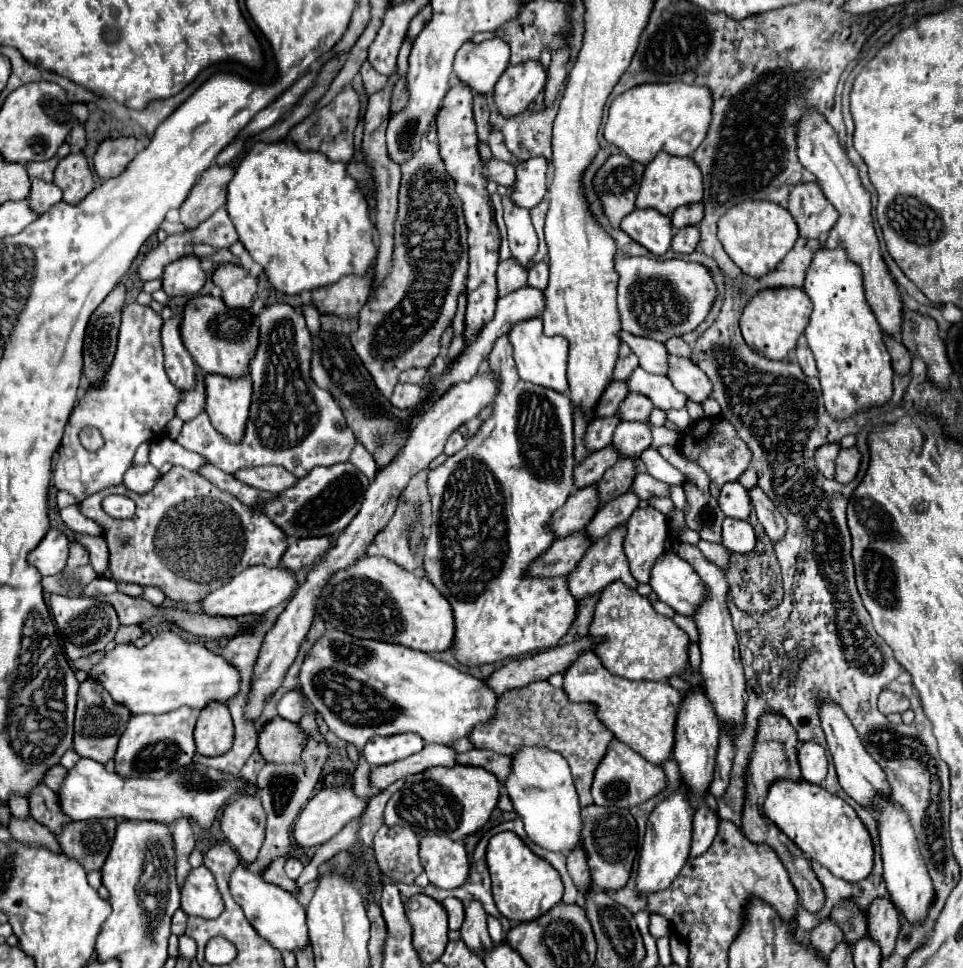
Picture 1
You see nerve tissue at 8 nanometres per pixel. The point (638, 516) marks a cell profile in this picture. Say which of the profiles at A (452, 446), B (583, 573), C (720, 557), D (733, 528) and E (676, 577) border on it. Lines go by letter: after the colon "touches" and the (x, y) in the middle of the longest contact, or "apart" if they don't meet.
A: apart
B: touches (626, 556)
C: apart
D: apart
E: touches (652, 566)

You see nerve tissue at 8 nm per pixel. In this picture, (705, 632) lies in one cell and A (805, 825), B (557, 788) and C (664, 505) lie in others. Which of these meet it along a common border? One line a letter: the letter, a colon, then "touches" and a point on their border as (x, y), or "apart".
A: apart
B: apart
C: apart

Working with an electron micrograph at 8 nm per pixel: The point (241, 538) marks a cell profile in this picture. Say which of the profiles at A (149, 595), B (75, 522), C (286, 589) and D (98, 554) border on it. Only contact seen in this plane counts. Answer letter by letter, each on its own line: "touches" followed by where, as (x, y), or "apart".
A: touches (157, 588)
B: touches (90, 519)
C: touches (237, 574)
D: touches (108, 555)

